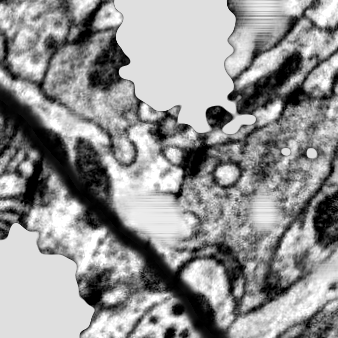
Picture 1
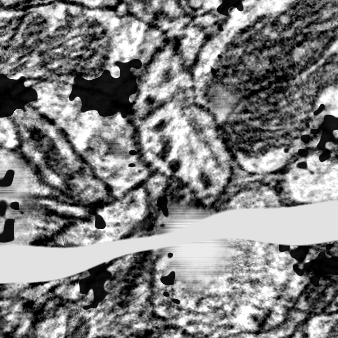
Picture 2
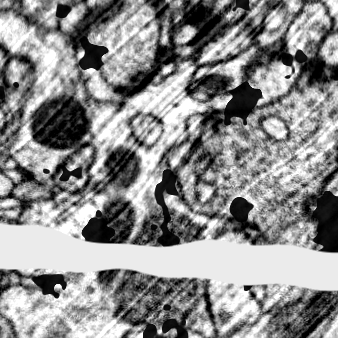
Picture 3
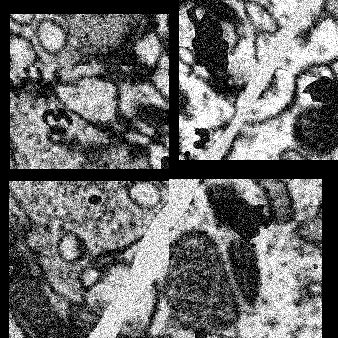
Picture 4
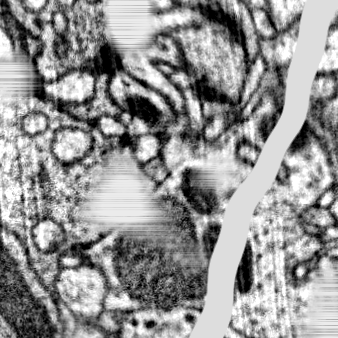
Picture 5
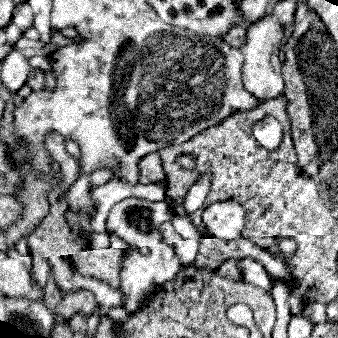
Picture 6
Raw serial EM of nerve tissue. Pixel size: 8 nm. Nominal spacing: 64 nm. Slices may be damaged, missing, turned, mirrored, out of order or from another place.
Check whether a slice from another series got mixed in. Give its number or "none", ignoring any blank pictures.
2

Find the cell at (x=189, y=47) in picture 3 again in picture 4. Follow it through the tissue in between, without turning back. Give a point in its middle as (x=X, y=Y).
(x=185, y=53)

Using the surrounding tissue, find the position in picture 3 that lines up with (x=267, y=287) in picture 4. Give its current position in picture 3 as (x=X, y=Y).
(x=85, y=281)

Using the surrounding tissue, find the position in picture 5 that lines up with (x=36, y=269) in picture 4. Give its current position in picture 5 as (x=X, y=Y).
(x=10, y=258)

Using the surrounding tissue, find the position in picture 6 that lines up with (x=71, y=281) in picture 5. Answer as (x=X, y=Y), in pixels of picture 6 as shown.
(x=268, y=86)

